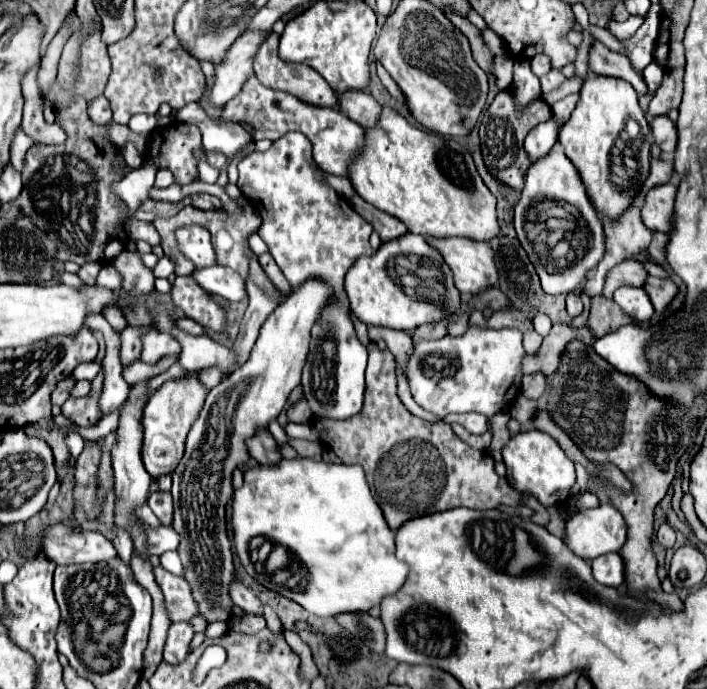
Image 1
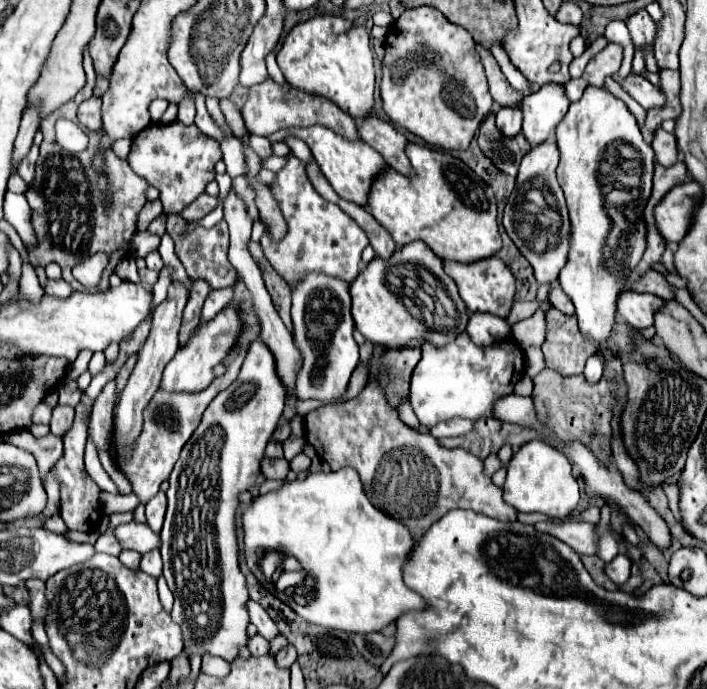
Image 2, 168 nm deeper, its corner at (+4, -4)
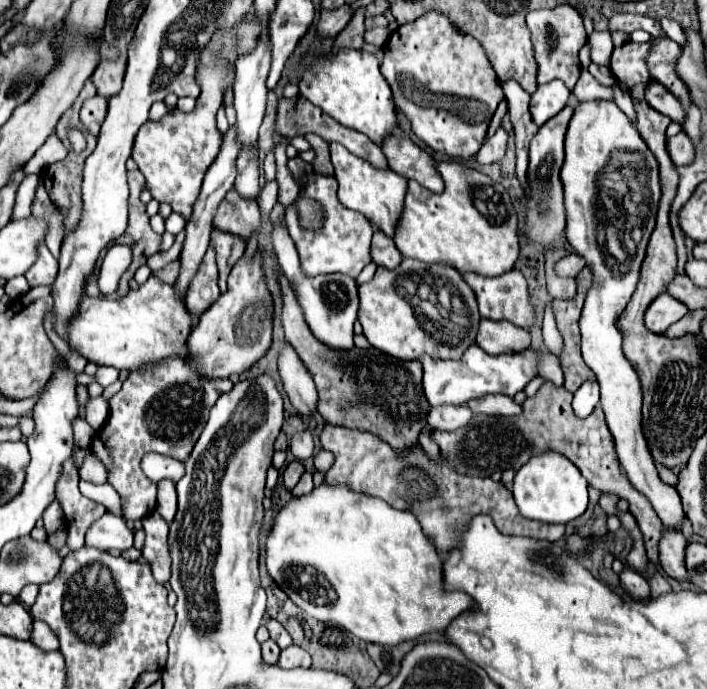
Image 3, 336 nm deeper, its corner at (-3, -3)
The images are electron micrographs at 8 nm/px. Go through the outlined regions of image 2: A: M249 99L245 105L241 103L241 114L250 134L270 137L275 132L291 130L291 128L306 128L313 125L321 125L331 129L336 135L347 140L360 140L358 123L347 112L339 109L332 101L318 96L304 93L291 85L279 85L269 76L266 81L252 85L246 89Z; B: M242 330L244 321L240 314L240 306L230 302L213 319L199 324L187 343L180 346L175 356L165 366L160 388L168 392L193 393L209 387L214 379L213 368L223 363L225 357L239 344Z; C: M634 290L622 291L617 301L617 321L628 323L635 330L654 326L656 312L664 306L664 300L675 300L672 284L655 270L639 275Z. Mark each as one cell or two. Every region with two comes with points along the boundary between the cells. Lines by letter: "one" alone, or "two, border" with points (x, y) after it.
A: one
B: one
C: two, border (633, 290), (656, 294), (663, 300)

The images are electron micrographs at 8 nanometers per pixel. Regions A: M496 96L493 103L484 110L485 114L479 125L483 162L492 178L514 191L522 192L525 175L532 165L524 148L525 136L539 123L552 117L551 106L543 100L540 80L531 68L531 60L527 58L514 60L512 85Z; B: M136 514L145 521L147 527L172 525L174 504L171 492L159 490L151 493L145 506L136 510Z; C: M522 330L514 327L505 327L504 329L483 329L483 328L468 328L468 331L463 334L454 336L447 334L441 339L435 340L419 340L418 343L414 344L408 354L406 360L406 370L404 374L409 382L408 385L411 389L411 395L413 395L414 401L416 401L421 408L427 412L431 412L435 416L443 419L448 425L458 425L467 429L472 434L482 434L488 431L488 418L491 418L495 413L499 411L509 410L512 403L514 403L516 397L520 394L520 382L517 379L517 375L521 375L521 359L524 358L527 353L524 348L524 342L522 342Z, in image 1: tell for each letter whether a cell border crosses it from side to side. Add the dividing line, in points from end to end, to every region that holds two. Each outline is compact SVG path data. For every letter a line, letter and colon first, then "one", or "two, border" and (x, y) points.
A: two, border (510, 87), (515, 103), (519, 107), (541, 96)
B: two, border (146, 503), (154, 514), (162, 525)
C: two, border (488, 417), (482, 413), (470, 411), (449, 413), (443, 419)

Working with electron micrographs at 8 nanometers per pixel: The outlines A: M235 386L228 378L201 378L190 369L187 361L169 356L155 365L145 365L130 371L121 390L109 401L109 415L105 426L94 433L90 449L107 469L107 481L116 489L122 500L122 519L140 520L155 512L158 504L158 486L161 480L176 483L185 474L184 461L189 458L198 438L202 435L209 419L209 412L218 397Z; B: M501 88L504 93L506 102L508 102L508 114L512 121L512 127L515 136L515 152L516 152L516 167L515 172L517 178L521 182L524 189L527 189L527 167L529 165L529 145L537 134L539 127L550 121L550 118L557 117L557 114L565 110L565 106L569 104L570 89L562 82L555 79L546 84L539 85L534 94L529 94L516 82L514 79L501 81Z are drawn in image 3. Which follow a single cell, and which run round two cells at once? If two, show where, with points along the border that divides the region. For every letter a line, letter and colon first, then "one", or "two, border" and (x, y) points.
A: two, border (183, 462), (169, 455), (149, 451), (141, 459), (140, 467), (143, 473), (156, 483)
B: two, border (531, 95), (528, 102), (528, 111), (532, 121), (538, 127)

